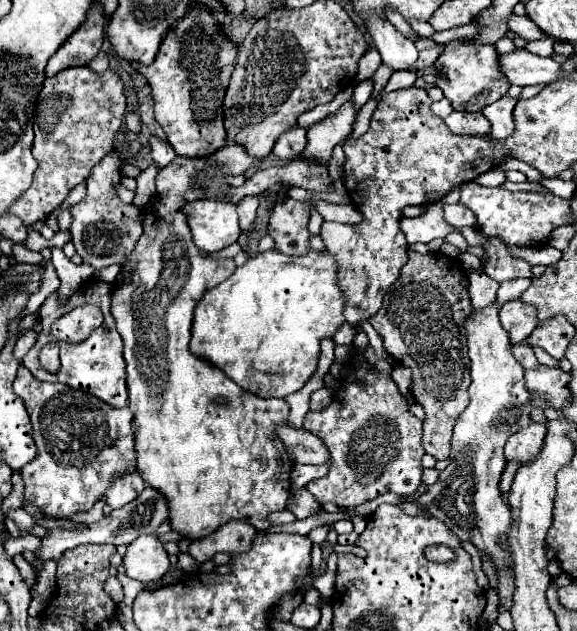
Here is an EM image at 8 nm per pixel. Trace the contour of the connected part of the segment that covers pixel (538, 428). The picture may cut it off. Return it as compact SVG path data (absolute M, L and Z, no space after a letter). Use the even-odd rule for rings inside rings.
M530 423L528 427L510 435L504 447L506 461L518 461L520 465L524 465L528 463L528 459L536 459L536 455L540 455L540 447L544 445L544 435L546 425L542 423Z

